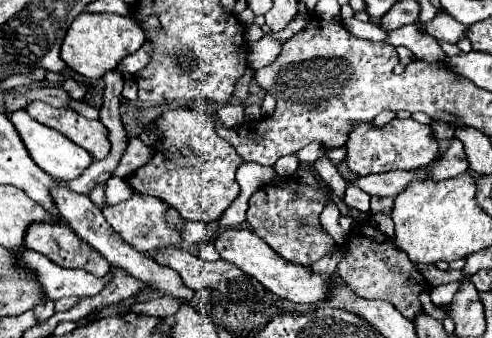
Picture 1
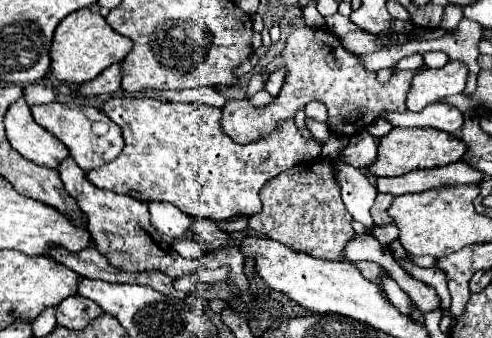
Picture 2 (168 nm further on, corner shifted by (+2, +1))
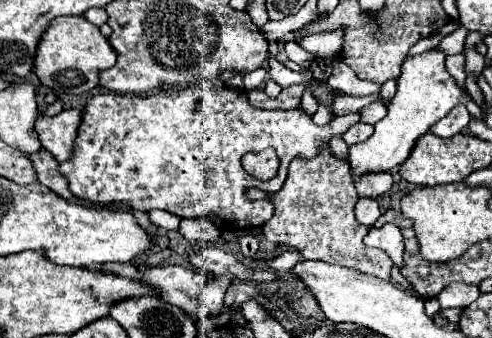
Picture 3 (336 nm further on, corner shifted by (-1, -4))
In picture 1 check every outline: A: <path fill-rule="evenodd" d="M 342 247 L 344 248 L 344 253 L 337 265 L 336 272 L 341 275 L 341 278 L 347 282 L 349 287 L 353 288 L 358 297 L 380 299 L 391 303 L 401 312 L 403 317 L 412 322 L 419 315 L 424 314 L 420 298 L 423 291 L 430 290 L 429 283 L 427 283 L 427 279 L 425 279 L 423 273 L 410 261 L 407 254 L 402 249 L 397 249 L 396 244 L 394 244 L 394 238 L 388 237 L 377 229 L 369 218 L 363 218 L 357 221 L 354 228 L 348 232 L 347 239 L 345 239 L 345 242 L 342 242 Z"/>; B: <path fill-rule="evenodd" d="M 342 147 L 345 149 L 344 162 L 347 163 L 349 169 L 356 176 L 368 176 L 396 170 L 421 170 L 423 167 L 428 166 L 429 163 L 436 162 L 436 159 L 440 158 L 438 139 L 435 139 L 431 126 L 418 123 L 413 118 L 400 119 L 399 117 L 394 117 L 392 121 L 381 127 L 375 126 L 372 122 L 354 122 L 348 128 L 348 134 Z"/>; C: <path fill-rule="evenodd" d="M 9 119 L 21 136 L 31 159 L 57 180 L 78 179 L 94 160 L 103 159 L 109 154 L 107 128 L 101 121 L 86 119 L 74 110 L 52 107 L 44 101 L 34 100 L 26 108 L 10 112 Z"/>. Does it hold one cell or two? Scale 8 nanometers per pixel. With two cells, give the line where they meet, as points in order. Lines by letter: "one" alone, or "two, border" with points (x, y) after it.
A: one
B: one
C: two, border (25, 108), (36, 120), (64, 134), (84, 148), (94, 159)

